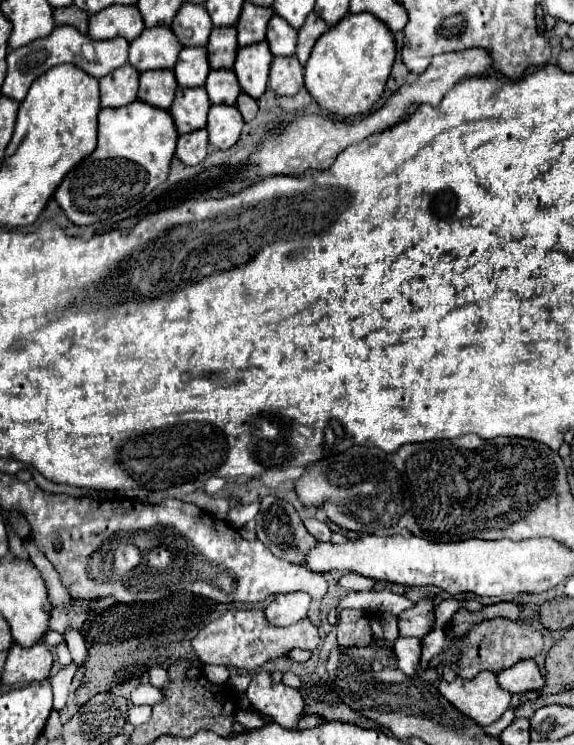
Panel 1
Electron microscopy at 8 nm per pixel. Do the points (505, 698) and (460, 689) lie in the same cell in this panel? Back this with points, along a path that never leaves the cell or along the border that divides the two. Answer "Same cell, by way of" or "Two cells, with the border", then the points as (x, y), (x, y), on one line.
Same cell, by way of (470, 699)

